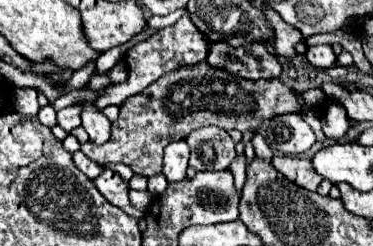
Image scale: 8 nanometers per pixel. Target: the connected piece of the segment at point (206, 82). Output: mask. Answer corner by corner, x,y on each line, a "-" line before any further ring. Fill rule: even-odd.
202,61
198,65
186,65
186,69
166,73
166,77
160,77
142,93
126,99
120,107
120,117
112,123
110,141
102,147
84,143
80,151
98,165
124,163
134,173
152,177
162,171
164,147
188,137
194,129
216,125
226,131
256,131
264,121
270,121
270,117
294,111
298,111
298,95
280,79
248,81
226,73
226,69
214,69

